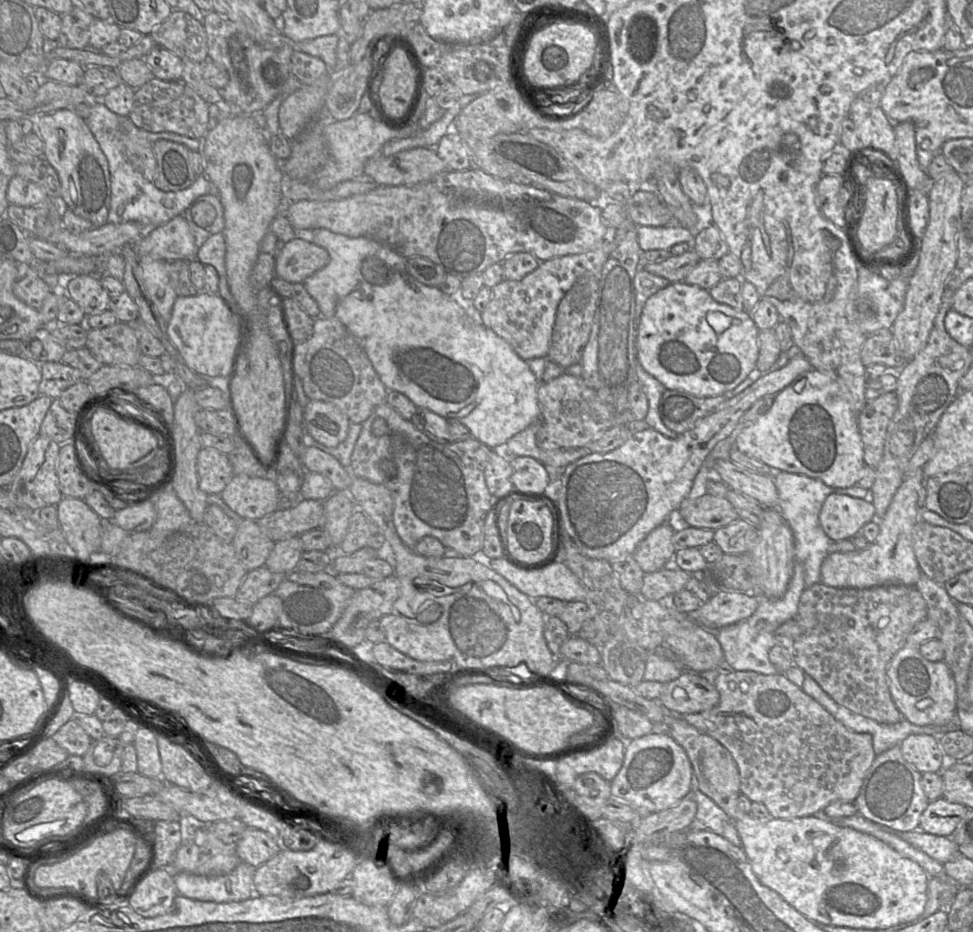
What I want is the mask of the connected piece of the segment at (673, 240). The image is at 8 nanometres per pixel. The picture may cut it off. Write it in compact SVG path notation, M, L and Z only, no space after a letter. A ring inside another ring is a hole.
M669 224L662 227L637 226L637 237L643 252L648 250L669 250L678 243L692 243L695 231L678 224Z

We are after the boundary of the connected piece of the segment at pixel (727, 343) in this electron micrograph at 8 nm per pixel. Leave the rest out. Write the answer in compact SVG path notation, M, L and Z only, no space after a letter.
M683 281L673 282L650 296L644 305L636 336L636 357L644 370L657 379L666 390L687 392L696 397L730 395L732 390L734 390L742 381L757 374L756 364L759 355L759 333L760 330L754 323L751 313L748 313L745 310L738 311L731 306L715 301L708 290L697 285L690 285Z

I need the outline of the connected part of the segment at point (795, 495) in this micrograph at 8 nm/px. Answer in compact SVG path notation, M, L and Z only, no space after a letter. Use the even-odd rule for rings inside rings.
M774 471L772 478L778 491L778 510L785 518L794 535L796 562L803 565L805 586L821 583L821 565L830 553L832 541L824 532L819 519L820 510L831 494L848 495L856 498L869 498L870 491L857 485L849 488L832 488L820 480L803 474Z

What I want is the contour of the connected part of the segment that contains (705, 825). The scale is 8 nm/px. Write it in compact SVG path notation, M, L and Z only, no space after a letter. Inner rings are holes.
M693 785L691 797L696 802L697 812L693 828L688 829L707 829L722 836L735 846L742 846L732 820L713 800L702 793L696 785Z

